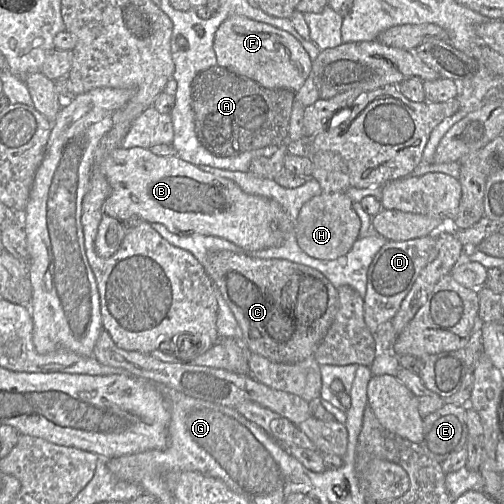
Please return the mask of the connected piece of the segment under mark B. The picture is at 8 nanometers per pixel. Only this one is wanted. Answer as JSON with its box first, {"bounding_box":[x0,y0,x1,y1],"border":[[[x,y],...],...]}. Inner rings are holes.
{"bounding_box":[102,147,291,250],"border":[[[118,147],[111,151],[104,159],[102,163],[102,172],[111,187],[111,193],[103,205],[103,212],[104,214],[114,217],[120,221],[124,220],[127,229],[131,222],[145,221],[150,224],[160,223],[163,224],[170,232],[177,235],[201,234],[216,236],[226,239],[245,250],[262,250],[270,247],[277,247],[282,244],[286,233],[290,230],[291,220],[284,209],[276,201],[262,196],[247,194],[233,181],[202,171],[199,167],[182,160],[177,156],[158,156],[153,154],[149,149],[140,147],[133,147],[129,149]]]}

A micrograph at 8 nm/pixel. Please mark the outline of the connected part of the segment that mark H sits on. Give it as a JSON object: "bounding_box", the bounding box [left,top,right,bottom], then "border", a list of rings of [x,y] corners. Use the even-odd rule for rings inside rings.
{"bounding_box":[295,150,361,260],"border":[[[313,150],[311,161],[313,171],[310,178],[315,179],[320,187],[321,193],[308,202],[306,202],[298,215],[295,227],[297,243],[299,247],[309,256],[320,260],[334,260],[344,256],[352,248],[354,242],[358,239],[361,227],[361,220],[353,209],[353,201],[346,194],[346,190],[351,187],[349,170],[342,157],[331,151]]]}

